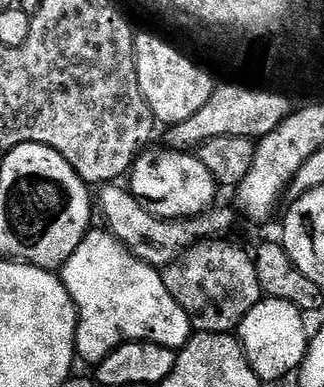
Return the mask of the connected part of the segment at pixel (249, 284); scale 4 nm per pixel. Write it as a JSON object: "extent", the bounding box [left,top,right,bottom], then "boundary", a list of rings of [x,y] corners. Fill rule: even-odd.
{"extent":[164,238,263,333],"boundary":[[[220,238],[198,241],[164,268],[165,284],[171,294],[183,305],[197,333],[233,333],[243,319],[263,298],[257,261],[233,243],[220,243]],[[225,267],[230,271],[225,275]],[[225,275],[225,292],[216,295],[212,283]]]}

